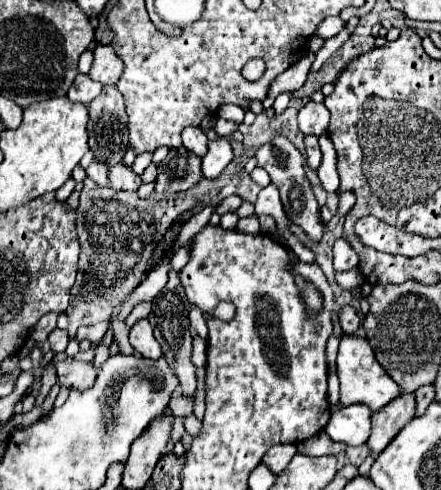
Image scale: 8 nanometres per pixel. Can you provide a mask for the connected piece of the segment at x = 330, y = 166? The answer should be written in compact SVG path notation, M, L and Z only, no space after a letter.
M320 136L320 146L322 146L322 164L318 168L318 176L322 182L322 188L328 194L338 194L338 186L340 186L340 178L336 172L336 150L334 144L330 142L328 136Z

